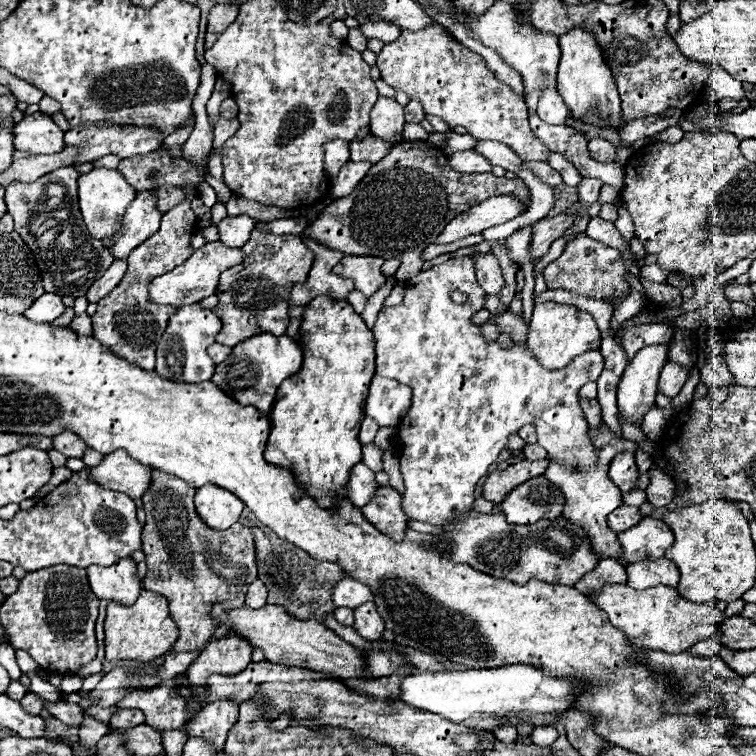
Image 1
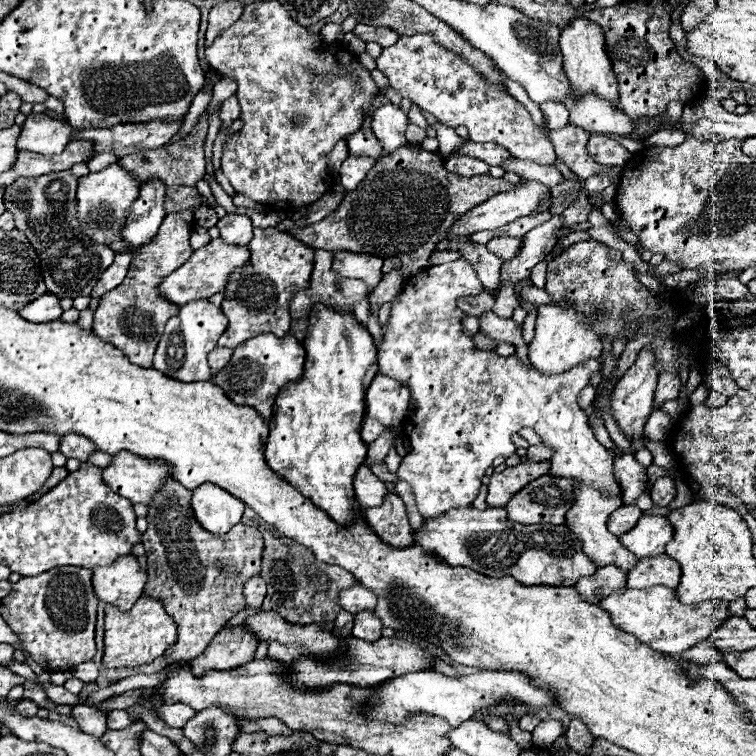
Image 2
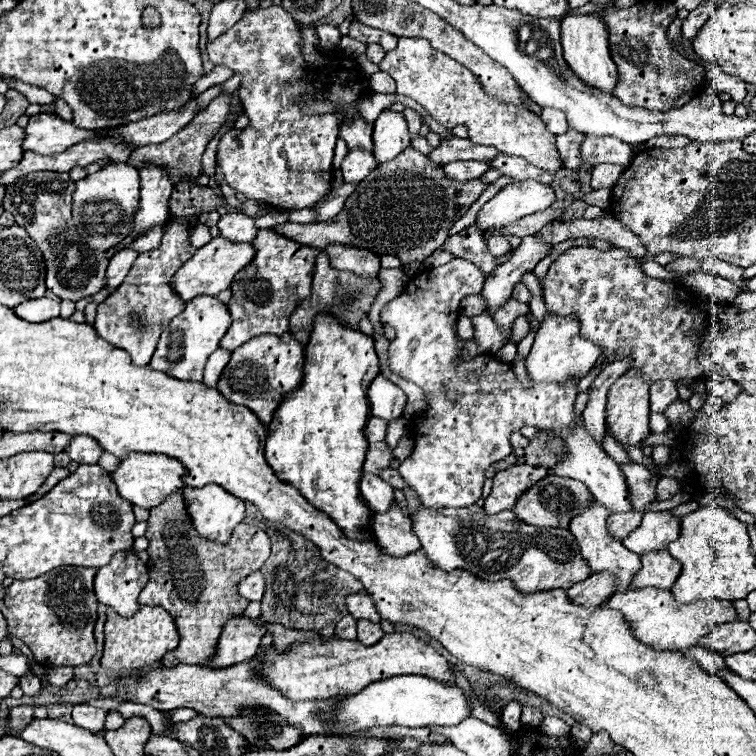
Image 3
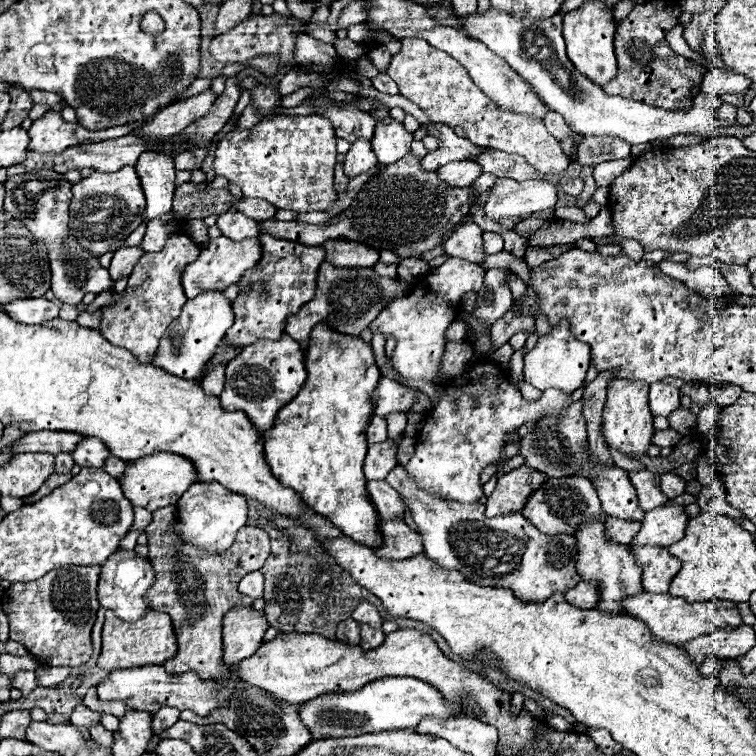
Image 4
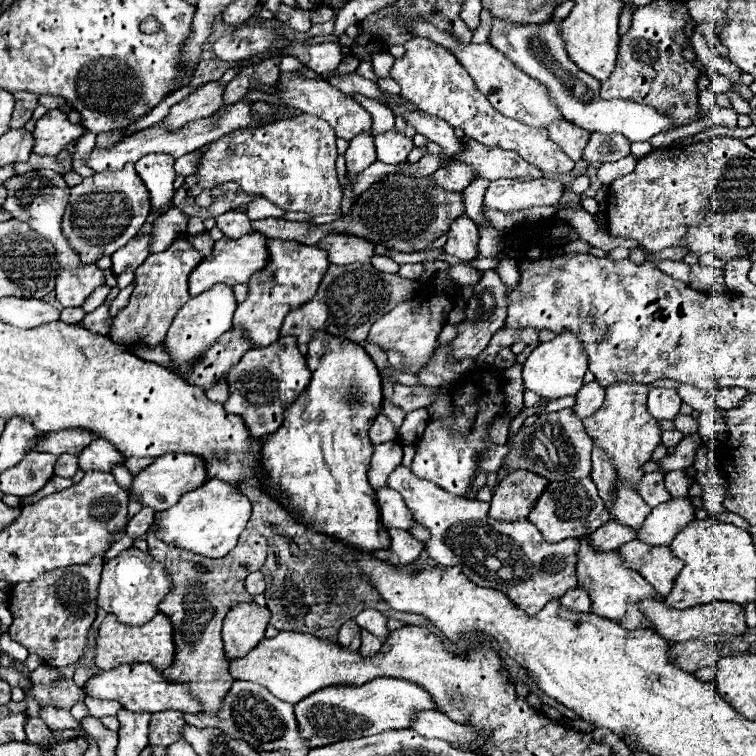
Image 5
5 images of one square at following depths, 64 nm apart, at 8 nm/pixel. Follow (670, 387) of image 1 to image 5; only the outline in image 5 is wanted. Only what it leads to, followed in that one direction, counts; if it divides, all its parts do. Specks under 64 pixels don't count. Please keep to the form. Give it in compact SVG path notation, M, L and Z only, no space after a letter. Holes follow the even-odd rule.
M654 388L648 394L648 410L656 420L674 420L680 406L682 400L674 388Z

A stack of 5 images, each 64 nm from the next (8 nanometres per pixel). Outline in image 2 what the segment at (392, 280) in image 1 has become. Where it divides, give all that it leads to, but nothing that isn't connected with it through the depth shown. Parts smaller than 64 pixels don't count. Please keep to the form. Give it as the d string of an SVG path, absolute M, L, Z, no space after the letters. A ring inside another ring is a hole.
M369 310L369 312L368 312L367 330L373 336L374 343L375 343L377 349L379 349L381 346L381 341L382 341L382 330L381 330L380 324L378 322L378 317L376 315L372 314L371 310Z

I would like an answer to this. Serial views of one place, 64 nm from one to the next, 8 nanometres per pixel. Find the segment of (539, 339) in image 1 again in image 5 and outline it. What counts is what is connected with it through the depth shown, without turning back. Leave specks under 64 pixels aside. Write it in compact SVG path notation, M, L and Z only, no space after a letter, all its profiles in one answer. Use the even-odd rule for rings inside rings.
M562 332L550 342L542 342L526 360L524 364L524 386L542 398L558 400L564 396L576 396L582 388L582 378L588 370L588 360L582 352L582 344L576 340L574 334Z

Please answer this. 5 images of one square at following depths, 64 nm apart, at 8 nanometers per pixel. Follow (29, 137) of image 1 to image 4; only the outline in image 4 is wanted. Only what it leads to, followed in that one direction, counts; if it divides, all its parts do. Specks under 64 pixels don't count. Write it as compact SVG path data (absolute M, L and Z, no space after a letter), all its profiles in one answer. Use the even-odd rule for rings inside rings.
M46 112L42 118L34 120L30 132L30 150L40 154L58 154L66 150L68 146L82 144L84 140L102 142L108 138L130 134L136 128L142 126L145 120L135 121L122 126L122 128L110 128L106 132L86 132L78 123L66 122L60 112Z

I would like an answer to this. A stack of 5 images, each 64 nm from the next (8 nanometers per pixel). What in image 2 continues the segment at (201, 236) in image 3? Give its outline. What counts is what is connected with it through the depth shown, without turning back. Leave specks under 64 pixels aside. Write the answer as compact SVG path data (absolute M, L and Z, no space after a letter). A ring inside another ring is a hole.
M196 226L194 228L194 232L192 232L192 236L190 236L190 244L192 244L192 248L194 250L198 250L198 248L202 248L204 244L208 244L212 238L210 238L210 234L208 234L208 230L206 228L202 228L202 226Z

